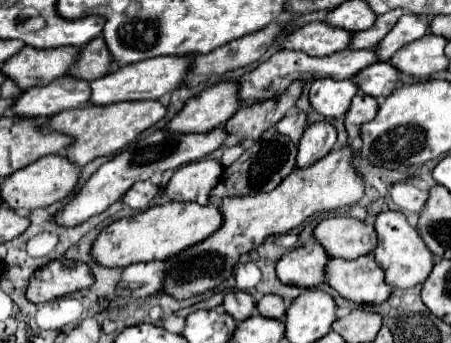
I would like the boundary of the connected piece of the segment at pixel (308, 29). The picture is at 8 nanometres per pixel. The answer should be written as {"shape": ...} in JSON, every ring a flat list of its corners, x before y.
{"shape":[[310,22,294,30,284,42,286,50,304,50,308,56,330,56,350,46,350,32,326,22]]}

